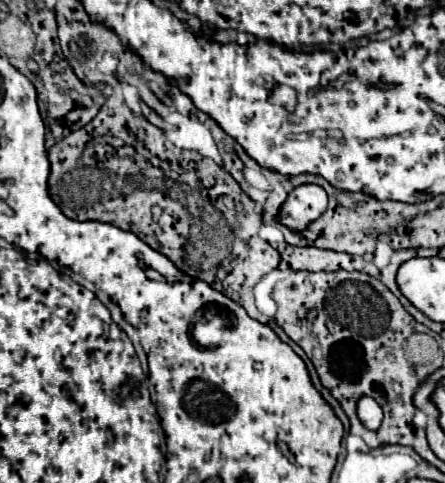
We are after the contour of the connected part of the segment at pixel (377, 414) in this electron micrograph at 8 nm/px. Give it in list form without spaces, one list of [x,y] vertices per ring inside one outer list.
[[[368,396],[360,398],[360,402],[358,402],[358,416],[360,416],[360,420],[364,422],[366,428],[376,430],[380,426],[380,422],[382,422],[382,408],[378,406],[376,400],[372,400]]]

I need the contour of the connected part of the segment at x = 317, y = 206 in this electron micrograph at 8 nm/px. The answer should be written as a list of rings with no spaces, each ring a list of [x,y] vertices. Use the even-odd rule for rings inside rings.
[[[302,184],[294,188],[284,202],[284,208],[280,208],[280,222],[288,224],[288,228],[304,228],[304,224],[310,224],[312,220],[320,218],[324,214],[324,208],[328,206],[328,194],[322,186],[316,184]]]

